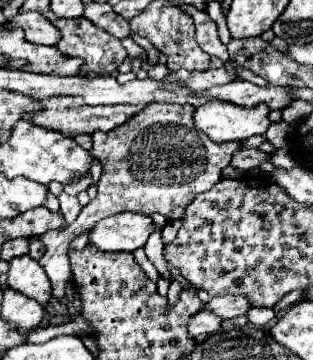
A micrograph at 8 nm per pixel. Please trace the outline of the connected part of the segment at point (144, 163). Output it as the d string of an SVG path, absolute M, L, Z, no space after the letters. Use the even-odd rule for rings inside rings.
M150 102L144 110L136 112L130 120L116 126L110 132L94 132L92 134L92 150L94 158L100 158L104 170L98 182L98 194L92 198L82 212L78 214L76 222L64 230L46 232L40 240L46 246L46 254L40 258L40 266L44 268L46 276L52 282L52 296L56 300L64 298L68 282L70 282L70 260L68 260L68 244L74 236L90 230L98 216L106 218L124 210L138 212L138 214L162 214L166 220L182 218L182 212L188 202L194 200L196 194L210 190L218 180L220 172L230 164L230 158L236 150L240 150L240 142L212 142L206 134L194 128L192 122L194 106L190 104L164 104L164 102ZM166 170L182 170L182 182L170 182L166 178ZM148 174L154 174L152 182Z

